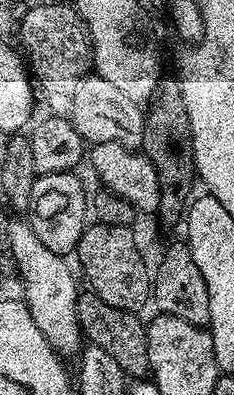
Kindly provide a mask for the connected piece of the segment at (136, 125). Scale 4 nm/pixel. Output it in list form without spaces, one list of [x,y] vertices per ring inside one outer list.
[[[97,72],[91,73],[74,87],[69,98],[70,111],[68,111],[68,117],[70,123],[76,128],[76,132],[80,132],[83,142],[87,144],[115,142],[116,144],[124,144],[130,150],[138,150],[141,147],[144,124],[146,123],[143,107],[138,107],[141,105],[132,96],[120,92],[120,88],[115,88],[109,80],[104,80]]]

